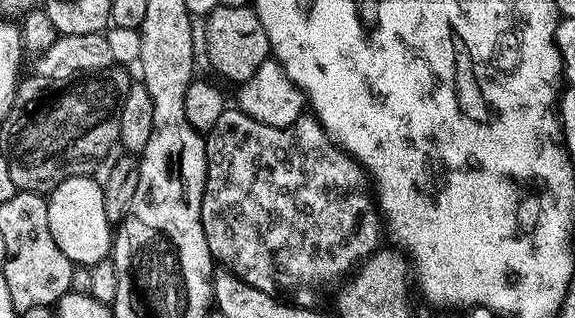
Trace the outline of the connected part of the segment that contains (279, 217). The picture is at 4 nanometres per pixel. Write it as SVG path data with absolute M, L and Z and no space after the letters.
M228 107L218 116L213 129L206 133L204 151L206 173L204 194L200 199L200 219L206 243L210 247L213 258L236 277L241 277L243 281L250 283L250 287L258 287L258 291L266 291L273 295L285 295L284 293L300 293L303 289L324 289L327 285L336 284L339 286L361 262L381 248L382 214L378 208L377 198L374 196L373 186L370 184L368 170L352 154L332 140L315 116L302 116L286 127L270 127L266 123L258 123L258 119L250 119L250 115L246 115L238 107Z

